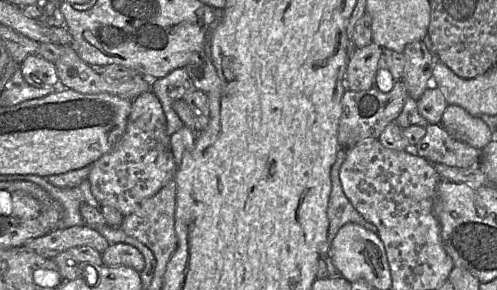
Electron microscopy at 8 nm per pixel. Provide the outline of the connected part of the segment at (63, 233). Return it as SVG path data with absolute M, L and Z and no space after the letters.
M81 225L56 228L25 245L44 258L54 259L61 252L78 246L90 246L103 254L110 244L94 228Z

